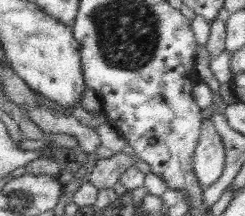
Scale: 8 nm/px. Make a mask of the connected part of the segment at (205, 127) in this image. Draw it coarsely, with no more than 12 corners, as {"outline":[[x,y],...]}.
{"outline":[[211,120],[202,122],[193,171],[201,188],[223,173],[226,155]]}

